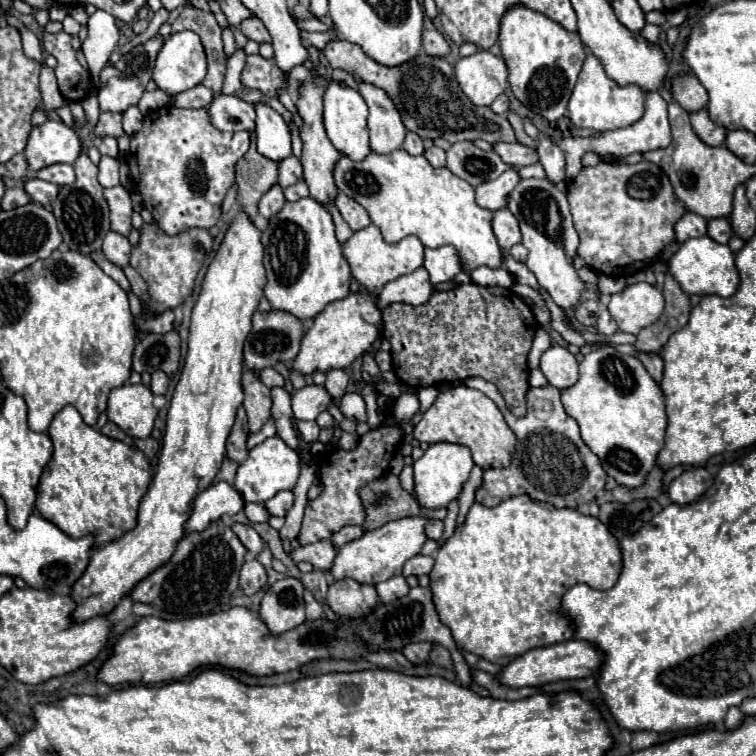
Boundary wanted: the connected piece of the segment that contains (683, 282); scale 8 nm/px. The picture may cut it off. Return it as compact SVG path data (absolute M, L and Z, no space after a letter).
M708 236L692 238L692 240L684 242L678 248L678 252L674 252L672 258L668 260L668 270L680 282L680 286L686 294L732 296L740 284L740 274L736 270L734 252L730 250L730 246L712 242L712 238L708 238Z

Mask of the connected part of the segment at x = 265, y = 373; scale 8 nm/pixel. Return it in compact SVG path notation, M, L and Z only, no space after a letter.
M274 368L262 370L262 372L260 372L260 380L262 380L268 388L272 388L272 386L284 388L284 378L282 378L282 374L280 374L278 370L274 370Z

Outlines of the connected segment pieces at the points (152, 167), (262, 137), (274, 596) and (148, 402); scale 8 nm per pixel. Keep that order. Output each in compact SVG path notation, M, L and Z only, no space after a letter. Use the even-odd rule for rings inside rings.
M174 104L162 106L144 116L144 126L138 134L130 136L130 154L128 164L132 166L132 178L148 208L158 222L158 226L174 236L188 228L212 228L222 216L222 200L230 186L234 184L234 164L240 160L250 146L248 132L220 132L216 130L206 116L206 108L188 110Z
M256 102L252 104L256 110L256 144L258 152L266 158L272 158L274 162L284 160L292 154L290 148L290 130L284 122L284 118L272 110L268 104Z
M296 578L278 580L266 590L266 594L262 598L262 604L260 604L260 620L268 626L270 634L280 636L280 634L300 626L306 620L304 618L302 590L304 588ZM288 598L294 598L296 606L284 604L284 600L288 600Z
M124 384L114 388L108 398L108 418L132 438L148 438L158 416L152 398L150 388L144 384Z

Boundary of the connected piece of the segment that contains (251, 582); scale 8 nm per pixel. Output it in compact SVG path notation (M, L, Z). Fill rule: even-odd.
M256 558L246 560L242 566L242 572L240 572L240 590L246 596L252 596L258 590L262 590L266 586L266 582L268 582L266 568Z

